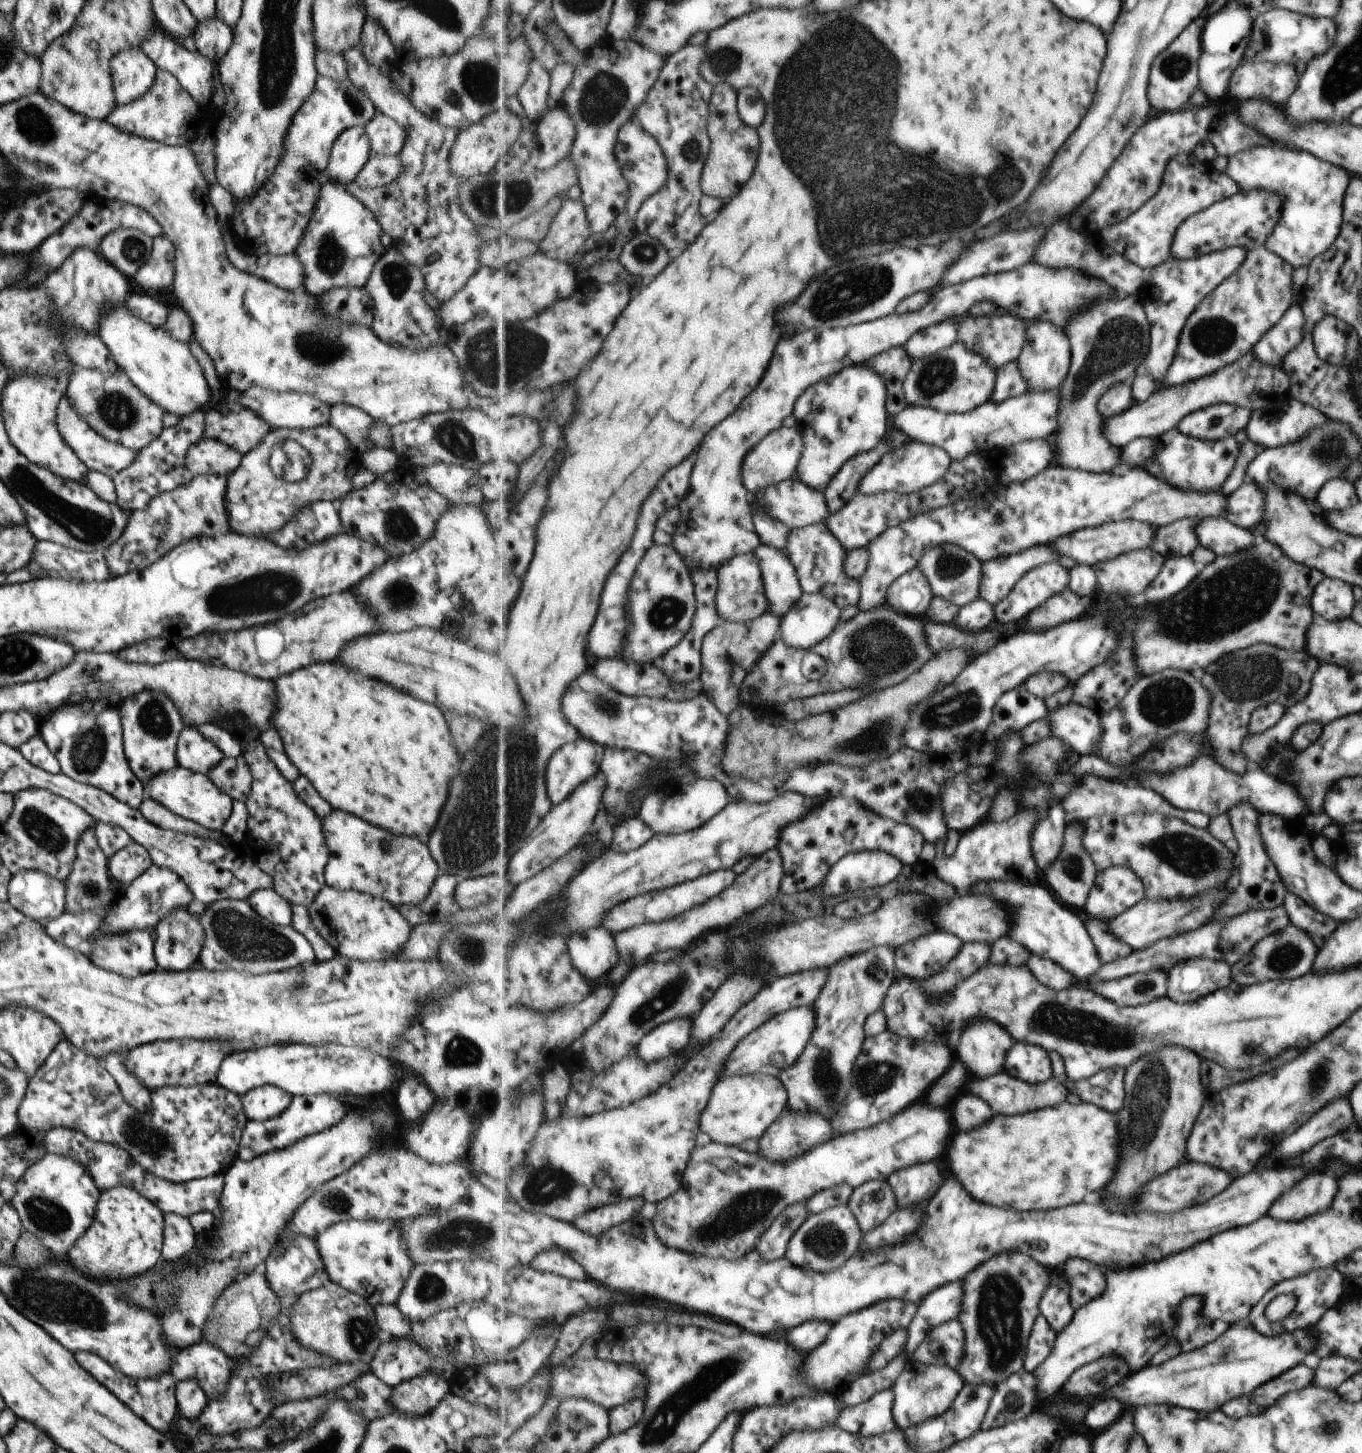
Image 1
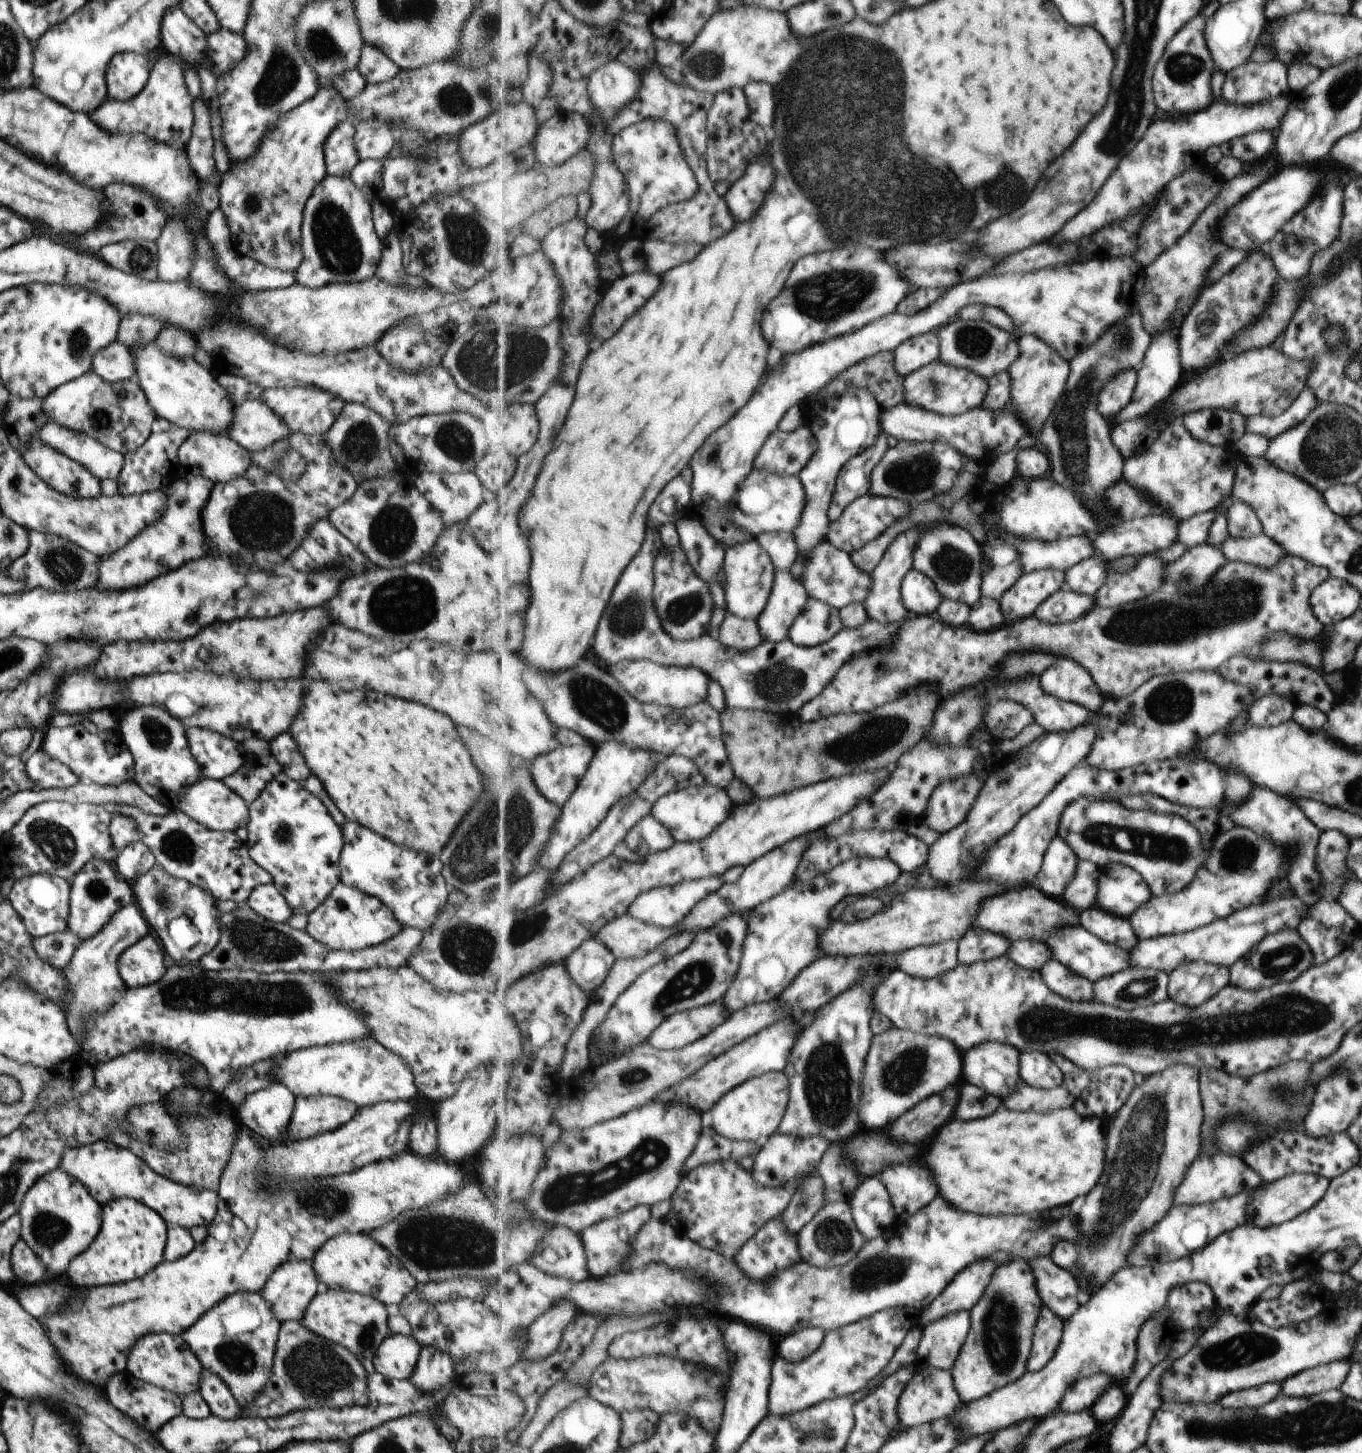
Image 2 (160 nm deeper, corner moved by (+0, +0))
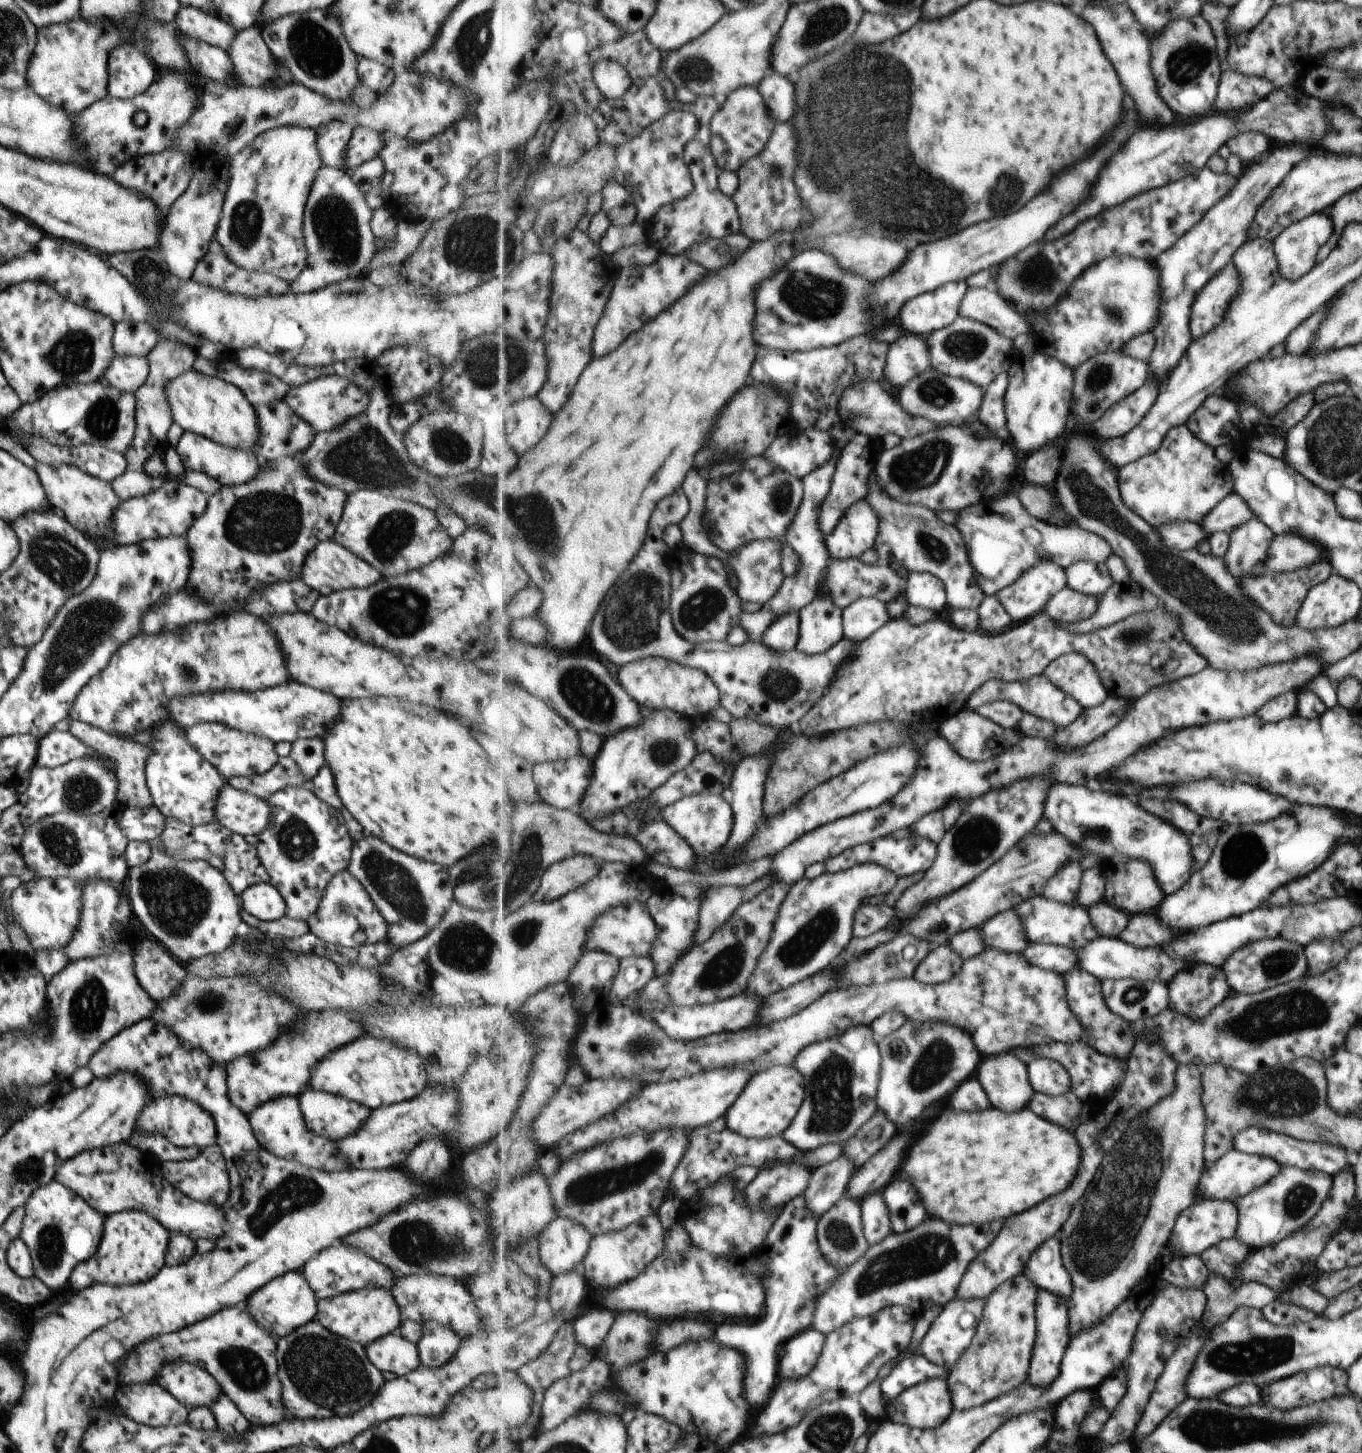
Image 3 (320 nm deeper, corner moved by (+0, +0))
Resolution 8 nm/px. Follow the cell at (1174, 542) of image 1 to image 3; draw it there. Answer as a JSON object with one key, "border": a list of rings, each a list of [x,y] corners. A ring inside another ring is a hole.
{"border":[[[1237,493],[1227,495],[1217,506],[1213,507],[1201,522],[1202,529],[1206,532],[1206,536],[1216,532],[1229,534],[1236,526],[1247,522],[1249,519],[1257,519],[1255,514],[1252,514],[1251,509],[1244,503]]]}

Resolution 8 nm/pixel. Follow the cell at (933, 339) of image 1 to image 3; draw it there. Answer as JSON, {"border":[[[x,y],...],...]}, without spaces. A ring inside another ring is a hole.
{"border":[[[903,334],[891,344],[887,367],[884,370],[886,383],[893,391],[899,391],[915,378],[932,367],[927,338]]]}

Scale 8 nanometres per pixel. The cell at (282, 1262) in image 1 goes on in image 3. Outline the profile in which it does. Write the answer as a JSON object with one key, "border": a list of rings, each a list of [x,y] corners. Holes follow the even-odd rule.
{"border":[[[299,1270],[286,1272],[270,1280],[248,1295],[244,1304],[245,1310],[254,1321],[275,1340],[287,1336],[306,1322],[313,1321],[316,1317],[316,1306],[315,1295]]]}

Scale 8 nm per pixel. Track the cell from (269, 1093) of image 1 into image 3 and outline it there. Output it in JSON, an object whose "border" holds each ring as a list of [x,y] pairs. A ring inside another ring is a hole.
{"border":[[[279,1097],[260,1104],[247,1118],[259,1147],[277,1158],[295,1161],[300,1165],[328,1173],[353,1169],[348,1165],[346,1158],[340,1155],[335,1141],[315,1134],[306,1127],[295,1097]]]}

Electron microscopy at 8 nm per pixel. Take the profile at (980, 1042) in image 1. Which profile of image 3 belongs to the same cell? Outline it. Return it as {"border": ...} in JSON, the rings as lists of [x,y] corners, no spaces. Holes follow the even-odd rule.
{"border":[[[1013,1052],[984,1058],[975,1074],[992,1100],[992,1106],[1005,1112],[1029,1109],[1036,1096],[1028,1064]]]}

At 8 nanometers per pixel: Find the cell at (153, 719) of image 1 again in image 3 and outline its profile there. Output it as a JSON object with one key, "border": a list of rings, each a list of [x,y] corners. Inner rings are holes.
{"border":[[[171,720],[162,721],[148,732],[157,738],[155,742],[148,744],[152,753],[147,757],[144,768],[146,787],[152,805],[164,817],[192,827],[215,821],[214,807],[217,795],[227,784],[227,780],[185,740],[183,729]]]}

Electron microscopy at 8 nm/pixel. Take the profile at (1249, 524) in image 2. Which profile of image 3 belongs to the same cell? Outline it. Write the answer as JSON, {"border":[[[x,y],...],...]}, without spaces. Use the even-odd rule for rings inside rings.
{"border":[[[1251,518],[1236,526],[1228,535],[1228,545],[1222,560],[1234,577],[1258,577],[1267,572],[1264,560],[1275,534],[1265,524]]]}

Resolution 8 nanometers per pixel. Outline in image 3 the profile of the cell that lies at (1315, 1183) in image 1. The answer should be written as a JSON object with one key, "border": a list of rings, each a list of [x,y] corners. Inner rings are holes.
{"border":[[[1290,1166],[1281,1167],[1263,1186],[1232,1202],[1236,1205],[1238,1216],[1233,1238],[1246,1244],[1250,1251],[1269,1247],[1283,1240],[1301,1228],[1319,1210],[1330,1188],[1331,1177],[1327,1173]]]}

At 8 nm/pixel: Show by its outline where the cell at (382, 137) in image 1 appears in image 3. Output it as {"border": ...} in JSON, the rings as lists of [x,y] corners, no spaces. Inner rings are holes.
{"border":[[[366,127],[352,128],[345,147],[343,170],[350,172],[365,161],[374,159],[381,145],[379,132]]]}

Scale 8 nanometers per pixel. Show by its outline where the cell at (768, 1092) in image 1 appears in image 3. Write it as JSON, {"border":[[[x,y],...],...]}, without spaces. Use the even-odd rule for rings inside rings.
{"border":[[[777,1065],[751,1077],[737,1102],[727,1111],[728,1125],[733,1132],[747,1138],[776,1137],[792,1126],[807,1096],[807,1079],[793,1065]]]}

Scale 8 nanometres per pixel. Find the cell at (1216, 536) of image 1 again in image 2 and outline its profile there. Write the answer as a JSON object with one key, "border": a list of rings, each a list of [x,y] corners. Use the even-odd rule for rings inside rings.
{"border":[[[1263,534],[1250,538],[1227,536],[1219,552],[1225,556],[1227,561],[1240,561],[1261,566],[1261,568],[1271,568],[1283,556],[1286,556],[1283,548],[1277,542],[1273,542],[1272,538]]]}

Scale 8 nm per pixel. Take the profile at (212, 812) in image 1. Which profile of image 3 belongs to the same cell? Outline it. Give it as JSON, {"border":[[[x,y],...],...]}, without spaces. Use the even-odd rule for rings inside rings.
{"border":[[[226,784],[217,795],[214,820],[242,837],[258,835],[268,826],[271,816],[269,805],[254,794]]]}

